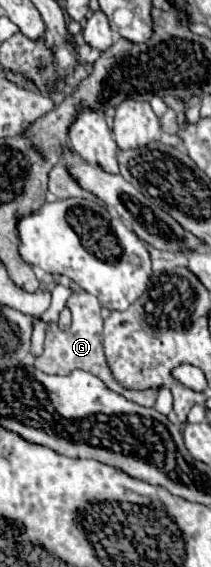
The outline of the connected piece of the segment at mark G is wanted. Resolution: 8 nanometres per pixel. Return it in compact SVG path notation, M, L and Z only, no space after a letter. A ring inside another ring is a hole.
M76 291L70 299L68 299L68 307L72 311L72 325L68 331L58 329L56 323L48 323L46 325L46 347L44 353L40 357L36 357L34 367L48 373L48 375L70 375L74 369L82 369L88 371L92 375L96 375L98 379L102 379L106 383L108 389L124 395L126 399L144 405L144 407L152 407L156 403L158 397L158 389L128 389L120 383L116 383L108 363L106 363L106 355L104 355L104 347L102 347L102 317L100 317L100 303L94 295L88 295L86 291Z

